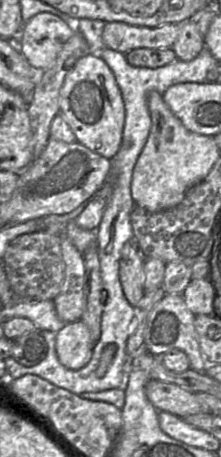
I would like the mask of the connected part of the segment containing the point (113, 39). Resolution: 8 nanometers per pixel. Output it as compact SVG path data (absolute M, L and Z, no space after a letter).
M106 22L102 40L106 48L126 54L137 48L168 49L175 43L181 24L139 27L123 22Z

